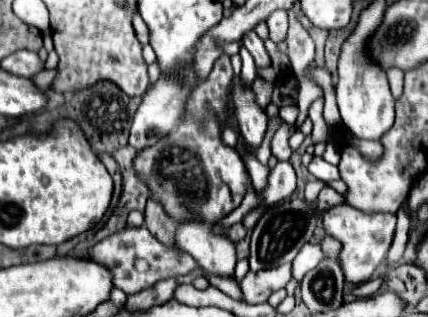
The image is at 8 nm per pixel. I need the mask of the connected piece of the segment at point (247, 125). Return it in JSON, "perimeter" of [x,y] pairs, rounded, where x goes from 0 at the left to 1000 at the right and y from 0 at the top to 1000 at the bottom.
{"perimeter":[[[551,237],[542,262],[547,262],[542,325],[547,325],[547,356],[561,394],[561,420],[584,457],[607,464],[612,432],[621,420],[626,369],[617,344],[598,325],[598,293],[589,287],[589,268],[570,268],[561,237]]]}

